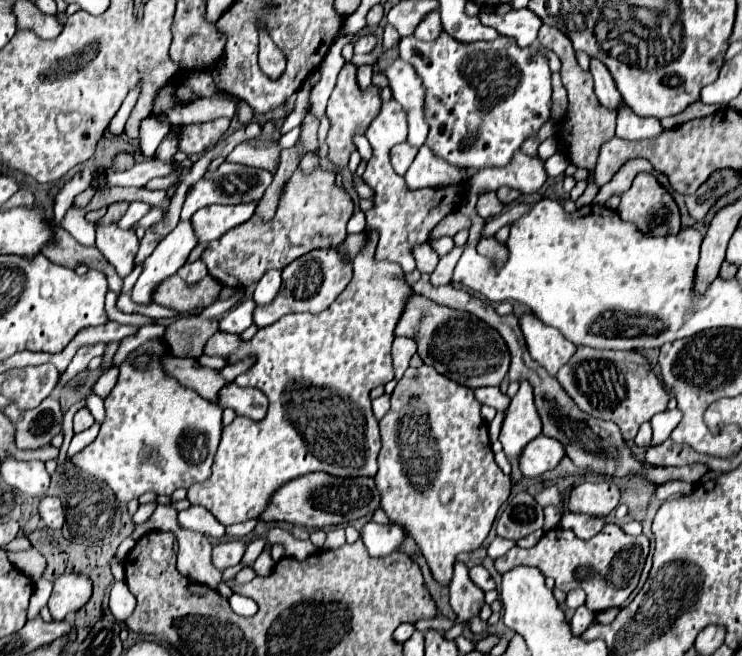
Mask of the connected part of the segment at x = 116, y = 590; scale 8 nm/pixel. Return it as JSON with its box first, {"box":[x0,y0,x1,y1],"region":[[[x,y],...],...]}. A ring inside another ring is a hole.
{"box":[109,580,136,622],"region":[[[125,580],[113,583],[109,599],[109,609],[115,619],[120,622],[124,622],[136,606],[136,599],[130,593]]]}

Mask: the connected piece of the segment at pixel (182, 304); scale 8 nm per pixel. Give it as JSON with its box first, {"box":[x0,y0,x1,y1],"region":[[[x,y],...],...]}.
{"box":[153,274,221,314],"region":[[[175,274],[159,284],[153,294],[153,300],[165,308],[175,310],[177,314],[189,314],[193,310],[211,306],[219,298],[221,288],[221,282],[213,276],[207,276],[201,282],[189,286]]]}

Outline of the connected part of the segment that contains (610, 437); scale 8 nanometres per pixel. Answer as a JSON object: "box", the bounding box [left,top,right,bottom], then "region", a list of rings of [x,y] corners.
{"box":[413,280,707,484],"region":[[[419,280],[413,290],[437,304],[443,304],[443,306],[449,306],[449,308],[455,308],[455,310],[463,310],[463,312],[469,312],[477,318],[481,318],[483,322],[487,322],[489,326],[493,326],[501,336],[503,340],[507,342],[509,346],[509,352],[511,352],[511,368],[509,368],[509,380],[511,382],[519,382],[519,380],[527,380],[531,382],[533,386],[533,392],[535,392],[535,406],[537,406],[537,412],[539,412],[539,418],[543,422],[543,434],[549,436],[549,438],[557,438],[563,448],[565,448],[565,454],[573,460],[573,464],[577,468],[605,468],[605,470],[613,470],[613,476],[615,478],[629,478],[629,476],[643,476],[647,478],[651,484],[663,484],[663,482],[673,482],[673,480],[683,480],[683,482],[697,482],[705,472],[707,468],[703,464],[691,464],[691,466],[683,466],[683,468],[671,468],[671,466],[647,466],[647,462],[641,462],[633,456],[631,448],[627,446],[627,442],[623,442],[623,436],[621,436],[621,430],[619,426],[615,426],[615,422],[607,422],[607,420],[597,420],[589,414],[585,414],[583,410],[577,408],[577,404],[567,396],[567,392],[563,390],[563,386],[551,378],[531,356],[529,356],[529,350],[525,346],[525,338],[523,338],[523,332],[519,328],[519,320],[513,316],[513,314],[507,314],[507,316],[499,316],[495,312],[495,308],[487,302],[483,302],[481,298],[475,298],[471,294],[467,294],[465,290],[459,290],[459,288],[453,288],[451,284],[447,286],[439,286],[439,288],[433,288],[429,282],[423,282]]]}

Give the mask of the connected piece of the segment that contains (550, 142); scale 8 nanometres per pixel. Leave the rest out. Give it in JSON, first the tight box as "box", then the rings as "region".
{"box":[539,138,557,160],"region":[[[547,138],[541,146],[539,146],[539,158],[541,160],[547,160],[549,156],[553,156],[557,152],[557,138]]]}

